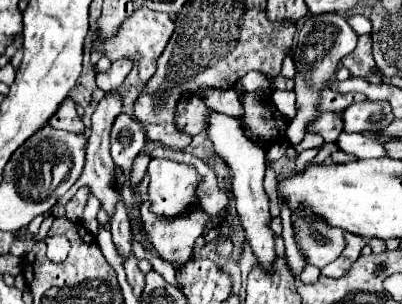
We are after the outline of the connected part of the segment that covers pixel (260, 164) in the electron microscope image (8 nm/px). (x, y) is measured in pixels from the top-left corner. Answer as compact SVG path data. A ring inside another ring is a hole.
M212 113L210 115L210 127L208 135L216 147L216 153L224 157L224 161L232 167L234 171L234 183L232 191L236 197L236 211L242 223L242 229L246 231L246 241L252 247L252 253L258 261L258 265L266 273L274 273L274 261L276 261L276 251L274 251L274 231L270 229L270 203L268 195L264 193L262 181L264 181L264 169L266 169L266 151L258 145L254 145L250 139L244 137L244 131L240 123L234 117L228 117L224 113Z

